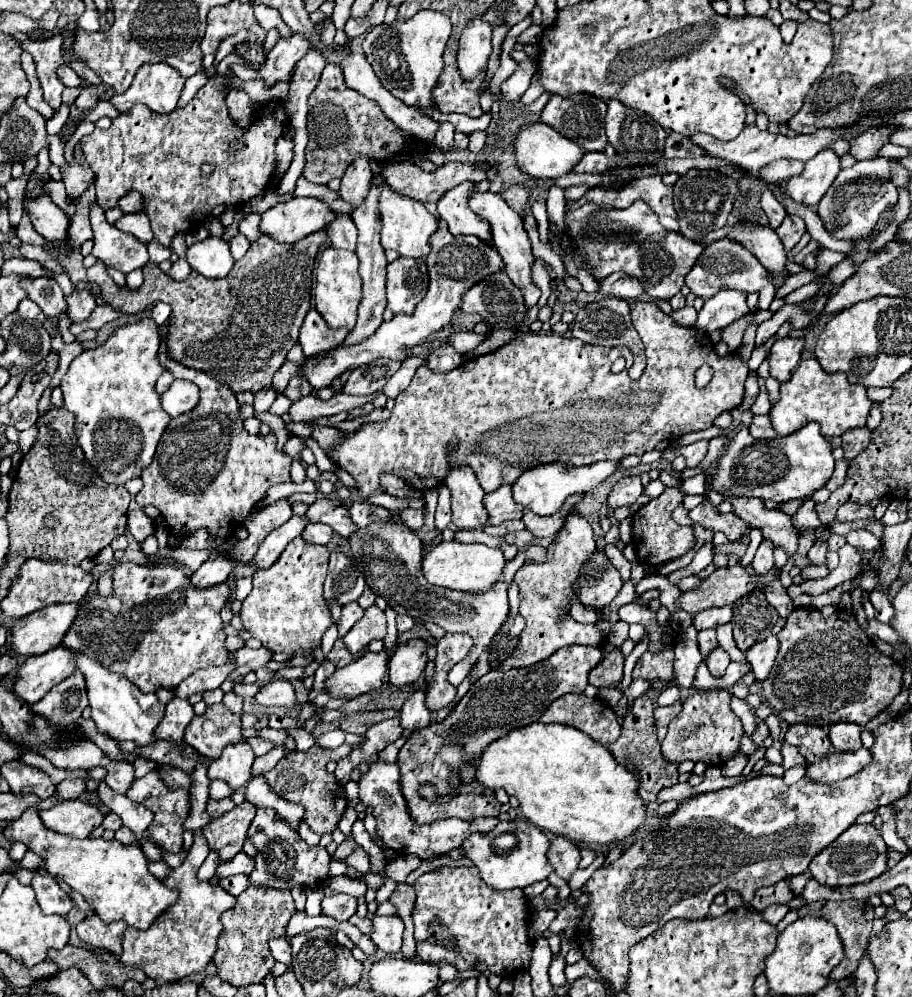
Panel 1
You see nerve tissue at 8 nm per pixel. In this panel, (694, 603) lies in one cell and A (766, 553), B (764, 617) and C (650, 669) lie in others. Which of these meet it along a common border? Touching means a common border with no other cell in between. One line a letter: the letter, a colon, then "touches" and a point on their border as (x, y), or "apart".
A: touches (764, 572)
B: touches (744, 595)
C: apart

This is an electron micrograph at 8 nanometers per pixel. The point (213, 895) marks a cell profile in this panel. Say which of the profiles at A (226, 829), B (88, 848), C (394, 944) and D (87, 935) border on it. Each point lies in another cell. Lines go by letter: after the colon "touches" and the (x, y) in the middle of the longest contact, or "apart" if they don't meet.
A: touches (206, 840)
B: touches (163, 911)
C: apart
D: touches (122, 940)

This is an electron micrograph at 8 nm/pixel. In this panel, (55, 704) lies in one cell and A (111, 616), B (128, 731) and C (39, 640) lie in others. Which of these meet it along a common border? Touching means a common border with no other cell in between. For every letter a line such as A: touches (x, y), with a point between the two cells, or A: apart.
A: apart
B: touches (85, 684)
C: apart

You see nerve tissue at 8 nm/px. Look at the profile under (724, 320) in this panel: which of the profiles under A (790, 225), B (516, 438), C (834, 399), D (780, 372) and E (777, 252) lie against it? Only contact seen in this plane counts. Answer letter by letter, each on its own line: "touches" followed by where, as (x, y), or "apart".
A: apart
B: touches (702, 330)
C: apart
D: apart
E: apart

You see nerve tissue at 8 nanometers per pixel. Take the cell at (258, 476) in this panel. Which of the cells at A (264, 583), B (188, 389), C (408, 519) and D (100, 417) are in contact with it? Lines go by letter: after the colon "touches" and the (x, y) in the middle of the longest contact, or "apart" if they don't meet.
A: apart
B: touches (199, 395)
C: apart
D: touches (156, 448)

